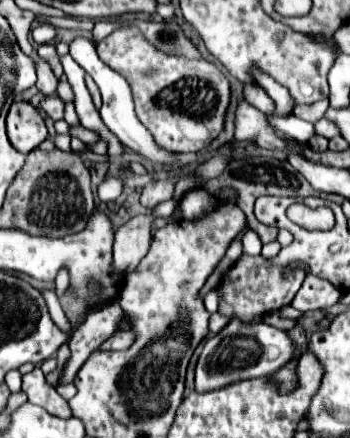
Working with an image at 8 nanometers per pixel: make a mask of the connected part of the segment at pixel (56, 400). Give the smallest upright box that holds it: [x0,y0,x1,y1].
[23,366,71,418]

